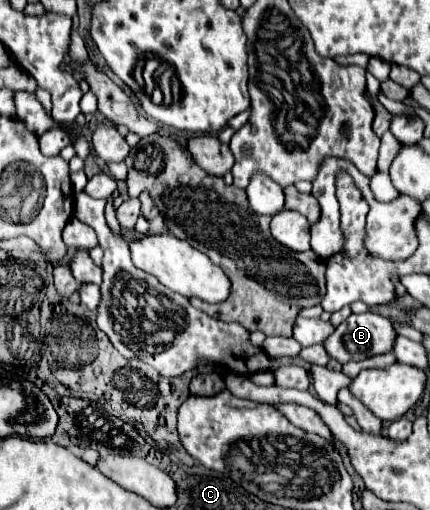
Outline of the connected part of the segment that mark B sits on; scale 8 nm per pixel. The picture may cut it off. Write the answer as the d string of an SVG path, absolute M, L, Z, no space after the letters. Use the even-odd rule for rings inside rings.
M363 312L363 314L351 314L343 324L339 324L335 328L335 332L325 340L323 346L331 358L345 364L351 360L365 360L365 358L371 358L377 354L393 352L395 338L397 338L397 332L389 318L375 314L375 312Z

